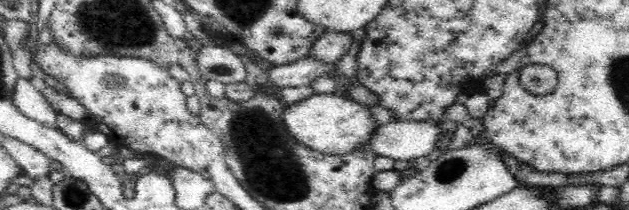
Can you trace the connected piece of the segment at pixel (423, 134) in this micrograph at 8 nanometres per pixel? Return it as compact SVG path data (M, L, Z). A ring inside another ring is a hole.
M395 121L380 126L364 148L379 156L412 162L441 145L439 122Z

